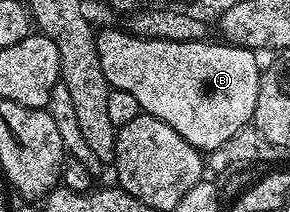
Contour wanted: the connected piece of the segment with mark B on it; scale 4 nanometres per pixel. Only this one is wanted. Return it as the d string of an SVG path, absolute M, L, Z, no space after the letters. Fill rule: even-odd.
M124 29L101 31L97 35L99 62L110 88L131 93L131 97L139 101L144 114L171 125L171 129L175 129L175 133L179 133L183 141L202 153L219 149L219 145L223 145L227 137L235 137L239 129L252 124L263 70L262 64L257 64L258 52L247 47L234 47L232 43L224 41L213 42L144 39L130 35Z

